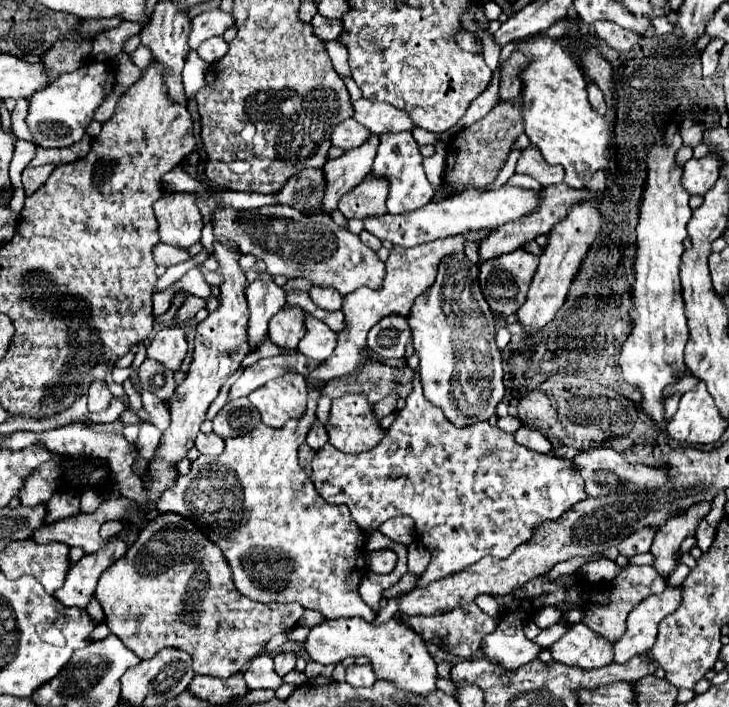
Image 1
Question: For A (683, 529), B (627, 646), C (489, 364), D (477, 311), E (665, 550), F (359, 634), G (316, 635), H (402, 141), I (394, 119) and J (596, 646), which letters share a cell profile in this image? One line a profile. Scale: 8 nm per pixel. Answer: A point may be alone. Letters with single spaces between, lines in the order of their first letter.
A E
B
C D
F G
H
I
J

